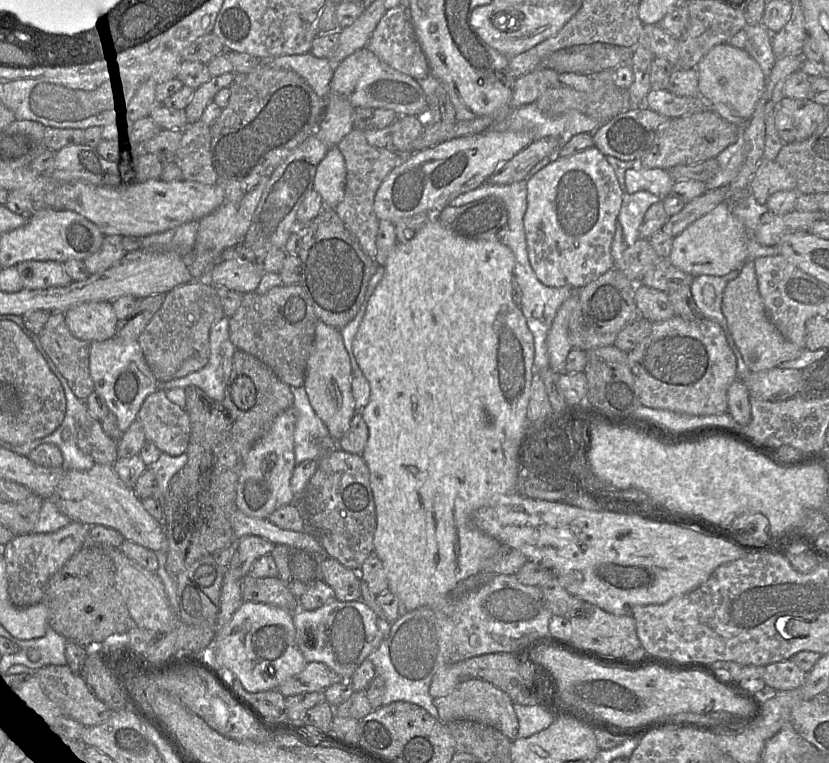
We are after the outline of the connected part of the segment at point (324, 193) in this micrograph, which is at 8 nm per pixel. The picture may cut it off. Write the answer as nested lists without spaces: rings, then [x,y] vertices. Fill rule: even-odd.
[[[331,147],[317,167],[313,189],[321,195],[325,207],[335,208],[343,200],[345,183],[344,157],[338,147]]]

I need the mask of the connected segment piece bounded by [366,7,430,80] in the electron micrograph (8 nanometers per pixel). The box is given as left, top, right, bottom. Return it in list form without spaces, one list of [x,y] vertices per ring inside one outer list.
[[[394,7],[386,11],[366,47],[389,66],[415,80],[426,77],[430,72],[430,66],[416,38],[409,13],[402,7]]]

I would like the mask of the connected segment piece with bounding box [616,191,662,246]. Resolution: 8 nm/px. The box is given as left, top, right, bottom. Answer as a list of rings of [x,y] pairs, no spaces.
[[[647,191],[633,194],[623,193],[621,208],[616,220],[622,226],[623,241],[628,246],[640,238],[639,229],[646,211],[660,200],[662,199]]]

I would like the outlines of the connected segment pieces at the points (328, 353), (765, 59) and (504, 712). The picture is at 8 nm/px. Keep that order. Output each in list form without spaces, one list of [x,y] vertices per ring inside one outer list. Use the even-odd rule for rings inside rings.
[[[318,321],[312,351],[308,358],[304,389],[309,401],[337,442],[348,431],[356,413],[355,401],[351,389],[351,364],[340,330]]]
[[[762,24],[744,26],[747,34],[745,51],[748,52],[760,65],[766,78],[770,75],[776,57],[772,49],[772,34]]]
[[[479,678],[462,680],[447,696],[433,698],[439,714],[439,720],[448,724],[455,720],[467,719],[491,726],[512,741],[516,739],[519,729],[514,703],[507,693],[492,683]]]

